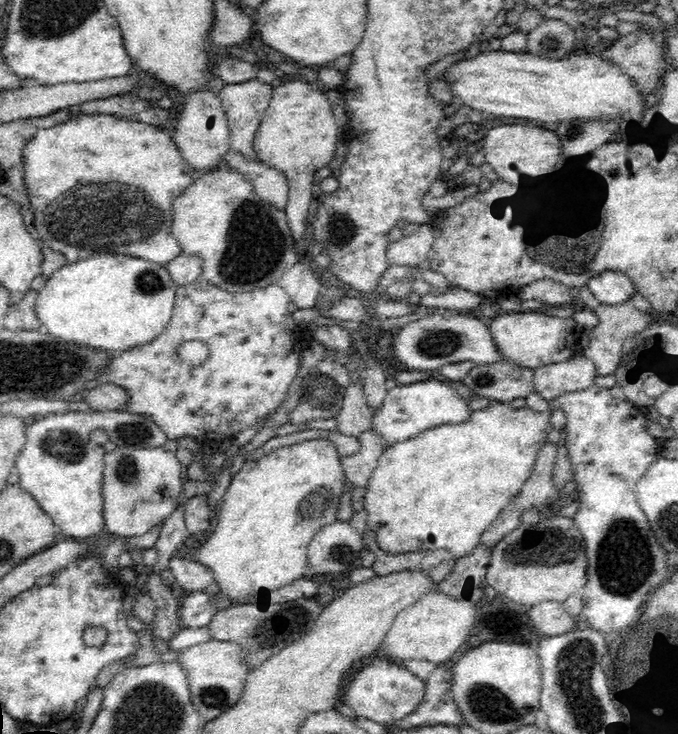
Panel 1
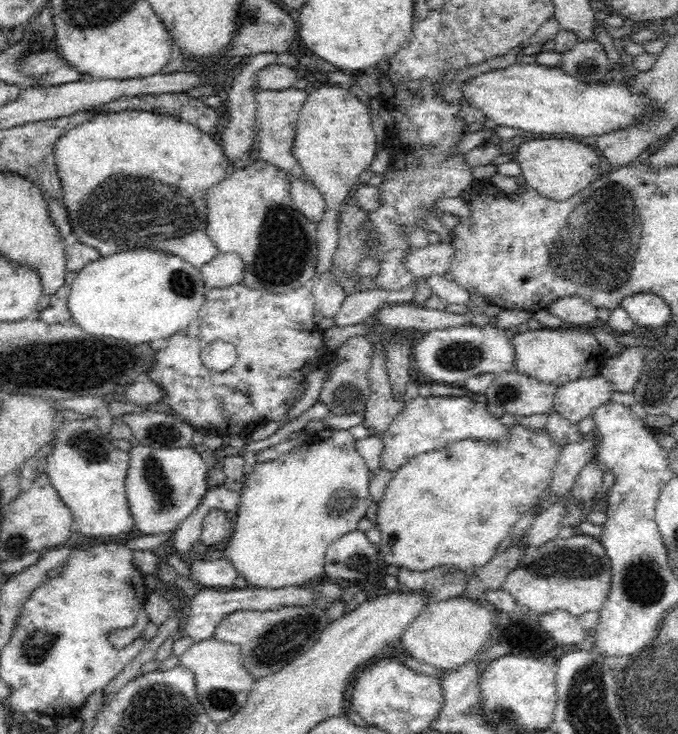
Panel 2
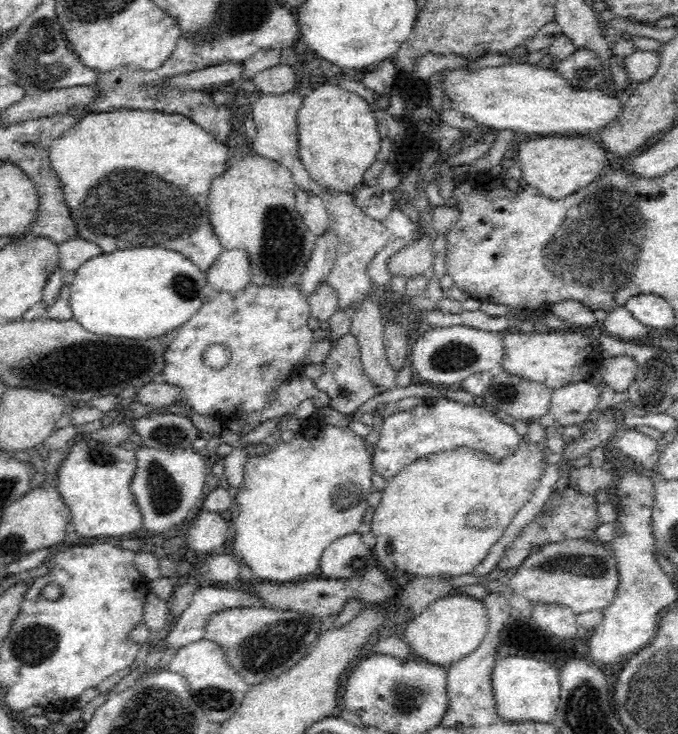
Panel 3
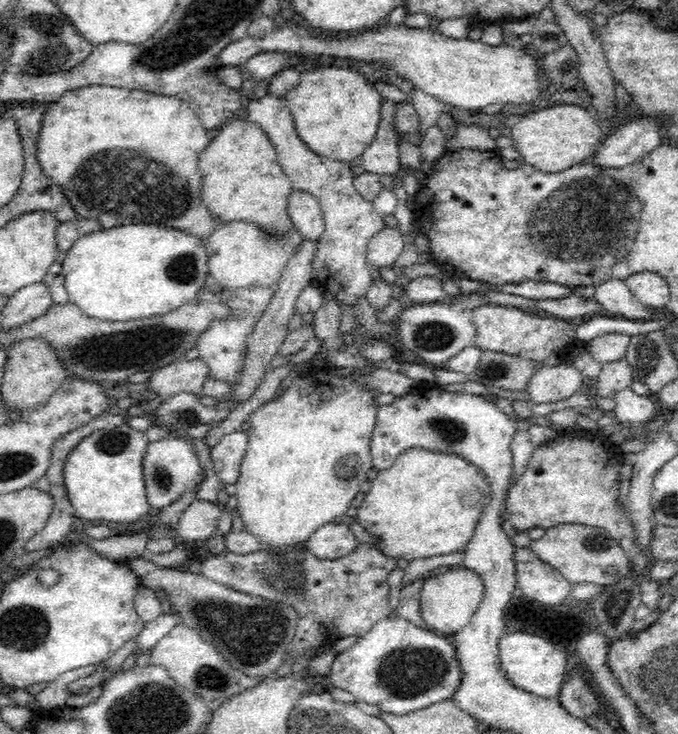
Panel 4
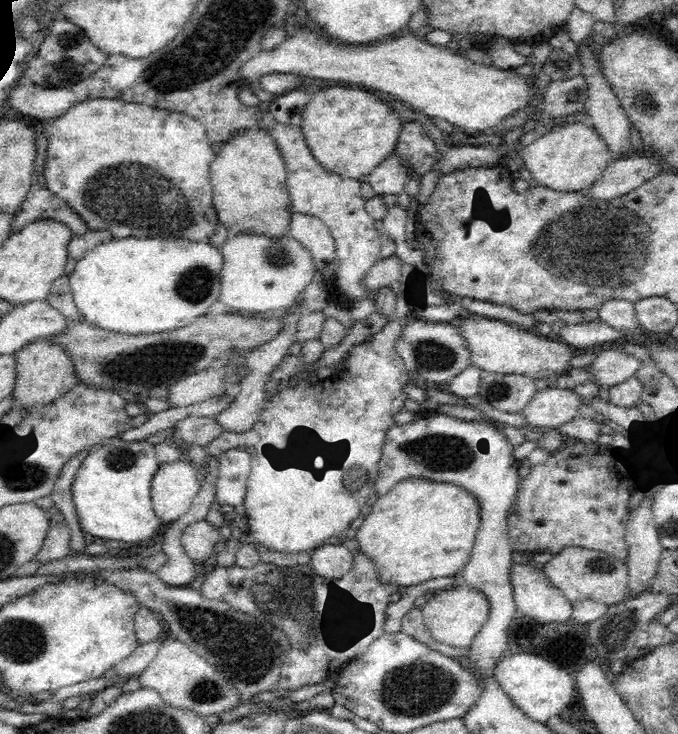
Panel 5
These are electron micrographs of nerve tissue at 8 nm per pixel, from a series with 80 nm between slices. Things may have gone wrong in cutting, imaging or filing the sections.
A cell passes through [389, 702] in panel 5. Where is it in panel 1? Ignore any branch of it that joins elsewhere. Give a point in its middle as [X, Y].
[384, 692]

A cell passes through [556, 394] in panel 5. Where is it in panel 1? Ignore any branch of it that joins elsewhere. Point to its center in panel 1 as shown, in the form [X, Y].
[552, 381]

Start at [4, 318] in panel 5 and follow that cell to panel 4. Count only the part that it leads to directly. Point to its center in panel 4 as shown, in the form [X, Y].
[26, 305]

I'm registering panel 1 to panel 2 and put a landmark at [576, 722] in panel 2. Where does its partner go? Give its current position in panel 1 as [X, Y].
[563, 706]

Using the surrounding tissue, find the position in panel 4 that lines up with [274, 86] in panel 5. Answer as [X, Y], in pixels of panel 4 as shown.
[263, 68]

